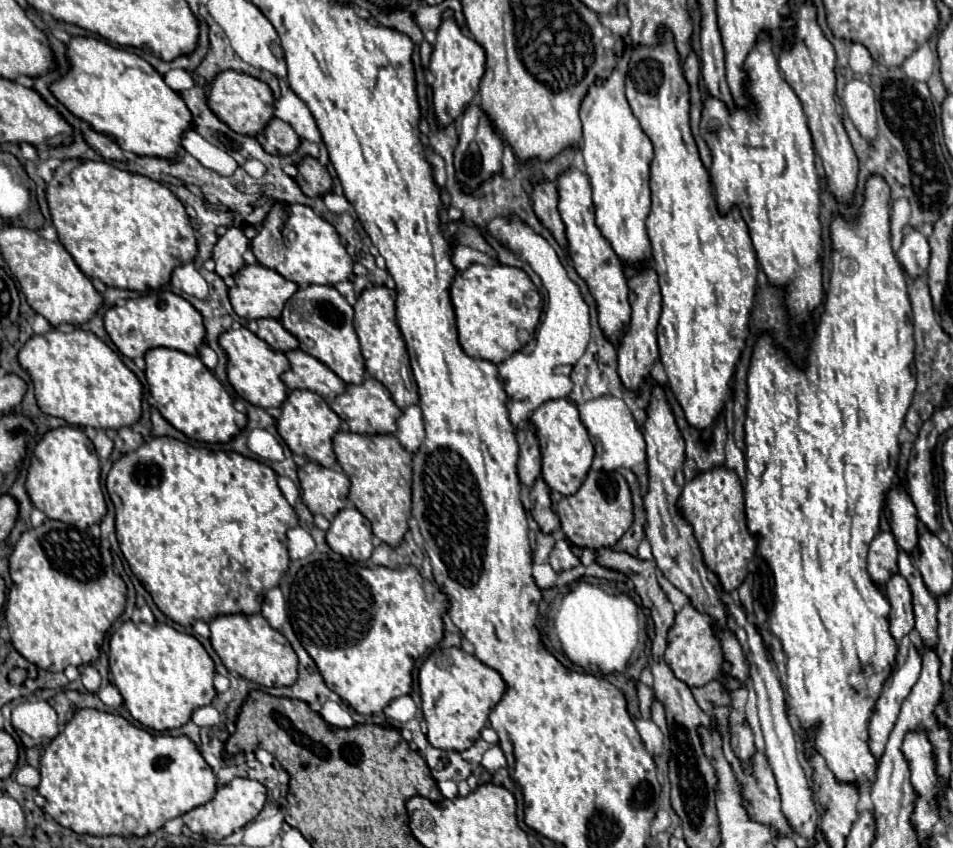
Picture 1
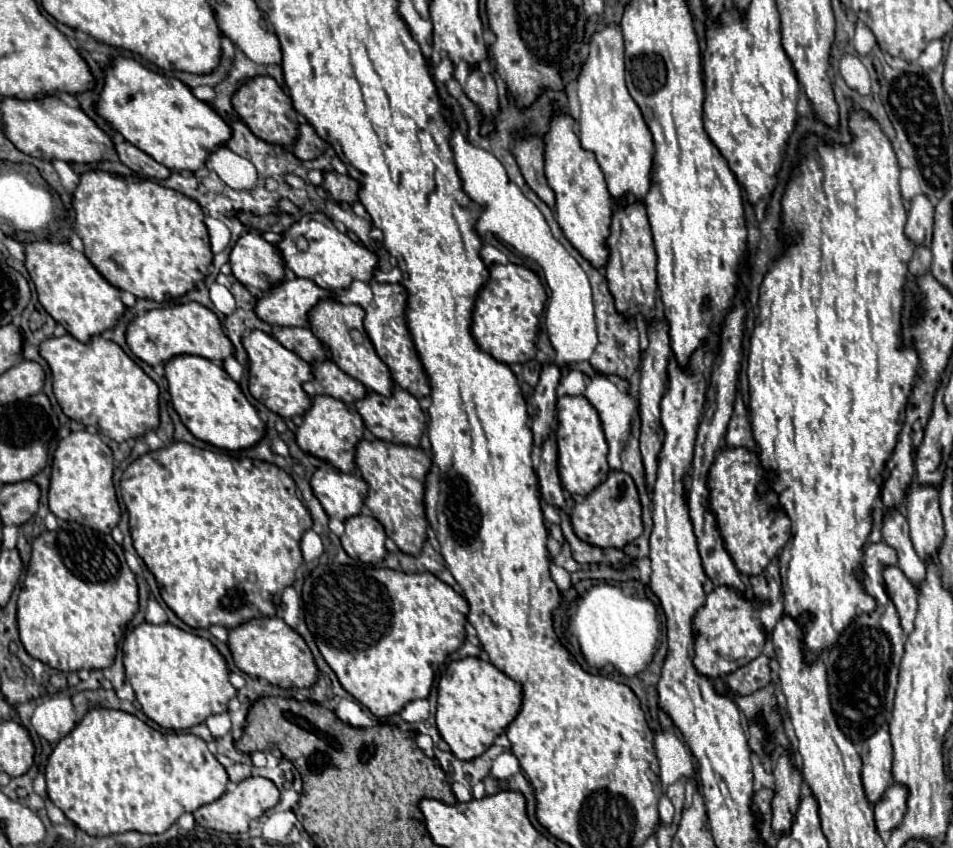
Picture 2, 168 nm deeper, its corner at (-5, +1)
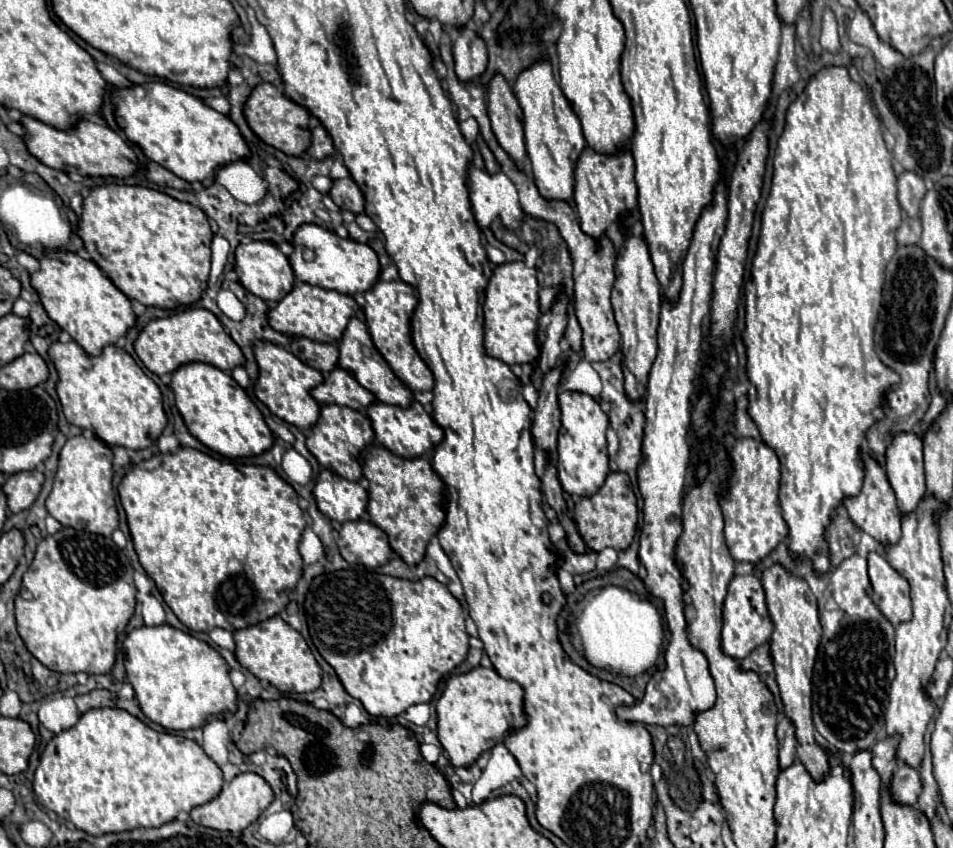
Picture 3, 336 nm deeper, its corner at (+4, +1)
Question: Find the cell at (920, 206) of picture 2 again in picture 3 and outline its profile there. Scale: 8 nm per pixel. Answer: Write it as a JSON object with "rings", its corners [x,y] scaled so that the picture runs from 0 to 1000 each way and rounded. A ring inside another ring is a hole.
{"rings":[[[948,202],[943,206],[943,242],[948,251],[954,256],[964,254],[964,239],[971,230],[971,213],[966,206],[960,206],[960,202]]]}

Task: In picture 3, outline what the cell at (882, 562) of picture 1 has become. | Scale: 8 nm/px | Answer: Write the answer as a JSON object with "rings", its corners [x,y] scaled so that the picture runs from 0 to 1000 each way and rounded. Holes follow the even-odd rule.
{"rings":[[[893,654],[870,678],[870,690],[859,706],[864,751],[853,789],[853,853],[872,881],[893,890],[914,883],[929,867],[933,810],[939,798],[939,742],[914,709],[912,695],[910,659]]]}

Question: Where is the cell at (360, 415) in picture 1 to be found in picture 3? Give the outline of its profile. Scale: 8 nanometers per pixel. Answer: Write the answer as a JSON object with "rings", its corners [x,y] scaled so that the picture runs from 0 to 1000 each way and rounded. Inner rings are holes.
{"rings":[[[396,473],[385,482],[385,492],[391,496],[391,508],[393,508],[396,520],[400,520],[410,534],[423,541],[442,539],[448,532],[454,532],[465,520],[465,506],[454,496],[454,492],[438,473],[431,475],[431,480],[427,482]]]}

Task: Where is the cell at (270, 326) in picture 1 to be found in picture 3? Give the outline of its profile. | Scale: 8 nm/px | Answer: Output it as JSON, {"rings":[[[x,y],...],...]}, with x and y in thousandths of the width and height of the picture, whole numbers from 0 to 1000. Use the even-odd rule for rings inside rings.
{"rings":[[[307,400],[305,414],[322,430],[328,435],[339,438],[341,442],[347,440],[354,433],[356,426],[356,412],[354,407],[343,407],[343,404],[331,404],[326,400]]]}

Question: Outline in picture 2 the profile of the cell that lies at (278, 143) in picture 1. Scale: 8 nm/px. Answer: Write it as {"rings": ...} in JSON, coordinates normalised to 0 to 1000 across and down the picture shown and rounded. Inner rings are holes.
{"rings":[[[317,145],[315,157],[306,171],[306,180],[313,188],[329,188],[336,180],[340,180],[342,173],[344,173],[344,169],[340,164],[336,164],[336,159],[329,154],[329,150],[325,145]]]}

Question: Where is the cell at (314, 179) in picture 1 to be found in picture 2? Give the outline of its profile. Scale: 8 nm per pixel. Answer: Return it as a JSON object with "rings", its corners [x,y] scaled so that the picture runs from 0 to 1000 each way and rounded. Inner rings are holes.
{"rings":[[[340,202],[340,213],[338,213],[336,221],[355,239],[359,239],[359,237],[363,237],[363,239],[376,237],[378,216],[371,213],[365,206],[357,206],[353,202]]]}

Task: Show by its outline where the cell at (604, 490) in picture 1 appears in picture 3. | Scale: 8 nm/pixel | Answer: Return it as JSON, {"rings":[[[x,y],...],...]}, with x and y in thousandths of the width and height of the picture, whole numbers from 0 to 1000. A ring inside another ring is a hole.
{"rings":[[[639,558],[635,572],[620,586],[612,586],[603,598],[603,617],[612,638],[622,647],[631,650],[635,645],[643,645],[645,650],[656,650],[668,626],[668,591],[658,558]]]}

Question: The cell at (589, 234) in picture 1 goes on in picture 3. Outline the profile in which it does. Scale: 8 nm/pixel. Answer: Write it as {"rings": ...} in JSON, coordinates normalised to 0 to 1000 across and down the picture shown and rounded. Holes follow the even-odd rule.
{"rings":[[[574,70],[559,74],[555,81],[547,84],[538,98],[538,110],[549,129],[551,150],[551,173],[557,188],[557,204],[568,230],[574,235],[599,237],[601,230],[601,199],[608,180],[614,176],[614,162],[610,154],[608,138],[603,136],[597,117],[591,112],[580,79]]]}

